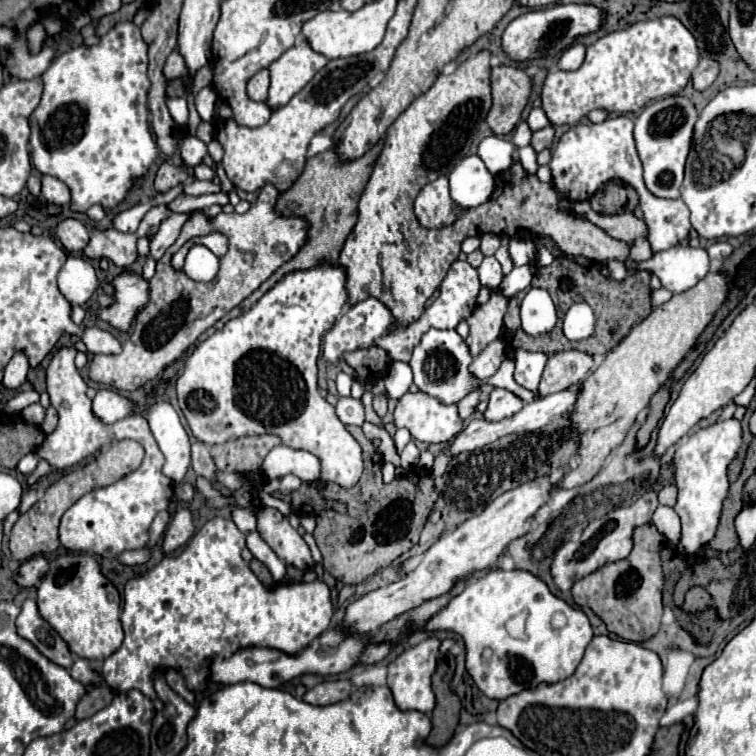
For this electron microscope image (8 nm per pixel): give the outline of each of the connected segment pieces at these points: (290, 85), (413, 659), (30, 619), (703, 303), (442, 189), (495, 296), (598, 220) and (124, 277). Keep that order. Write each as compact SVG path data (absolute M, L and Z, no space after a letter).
M300 40L290 50L286 50L268 70L270 70L270 92L268 92L268 106L280 108L290 102L294 94L298 94L318 70L326 66L326 58L318 56L306 44L306 40Z
M426 638L424 642L404 650L398 658L394 658L394 668L390 664L388 668L388 688L392 690L394 702L400 710L418 710L424 714L430 714L434 710L434 692L430 686L430 678L436 670L436 658L438 658L438 638Z
M26 598L26 600L22 600L20 608L22 608L22 612L16 620L18 634L24 640L30 640L50 662L70 668L74 662L74 656L68 650L66 642L58 636L58 632L40 616L36 600Z
M710 272L694 288L680 292L680 294L674 294L668 302L654 308L652 314L646 320L642 320L638 326L634 326L630 330L630 334L612 352L606 354L604 362L588 374L588 378L582 382L582 392L578 392L578 404L574 404L574 408L570 412L570 422L578 430L578 450L576 452L580 456L580 464L576 468L566 470L566 476L562 476L562 480L558 480L556 490L582 486L582 484L586 484L594 478L594 474L600 470L600 466L604 464L610 450L616 448L626 438L626 434L632 428L638 412L648 406L652 394L668 380L670 372L680 364L680 360L686 356L686 352L694 346L694 342L698 340L702 330L712 320L714 312L726 300L726 294L728 294L726 276L720 274L720 272Z
M440 176L438 180L426 184L426 188L422 188L416 198L414 210L420 224L426 228L444 228L454 224L454 220L462 216L454 210L448 176Z
M492 292L490 300L482 306L476 306L472 316L466 320L470 324L470 334L466 344L472 356L478 356L490 342L502 336L502 318L508 308L508 298L500 292Z
M570 202L570 210L576 212L578 216L586 216L592 224L602 228L608 236L614 236L616 240L622 240L626 244L632 244L636 238L646 236L646 224L644 220L638 220L634 214L624 212L624 214L612 214L612 216L600 216L596 214L590 204L584 202Z
M120 272L112 280L114 296L112 304L102 308L100 318L112 324L118 332L128 332L142 308L146 308L146 300L150 300L150 284L142 274L136 272Z

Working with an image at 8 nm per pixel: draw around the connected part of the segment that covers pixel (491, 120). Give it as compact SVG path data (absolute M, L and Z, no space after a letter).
M496 66L490 74L490 86L492 108L486 124L496 136L508 136L530 98L530 78L516 66Z

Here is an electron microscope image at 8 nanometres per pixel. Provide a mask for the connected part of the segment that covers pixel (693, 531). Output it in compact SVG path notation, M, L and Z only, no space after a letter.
M730 418L726 422L716 422L710 428L700 428L690 434L674 454L676 466L676 486L678 486L678 502L674 506L676 514L682 520L682 538L678 550L684 554L696 554L704 544L708 544L718 526L722 500L728 492L728 464L736 458L736 452L742 444L740 422Z

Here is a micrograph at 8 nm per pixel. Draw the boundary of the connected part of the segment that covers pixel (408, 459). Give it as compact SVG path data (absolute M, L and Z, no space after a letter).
M408 442L406 448L402 450L402 468L412 468L418 462L418 456L420 456L420 452L418 452L416 444Z

